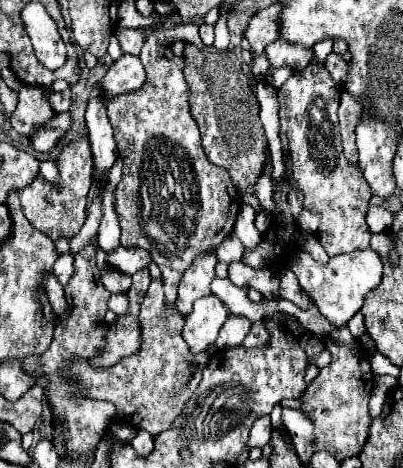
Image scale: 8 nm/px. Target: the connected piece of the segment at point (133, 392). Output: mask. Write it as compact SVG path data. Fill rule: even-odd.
M150 282L140 310L140 330L142 346L136 354L122 358L116 366L108 370L86 368L86 360L76 362L74 372L82 378L84 388L90 398L108 400L116 406L116 416L128 420L134 428L142 428L156 436L160 430L170 428L172 420L180 416L184 402L196 391L202 379L203 369L209 364L211 355L208 352L192 354L182 340L182 322L184 316L176 310L164 306L162 282Z

